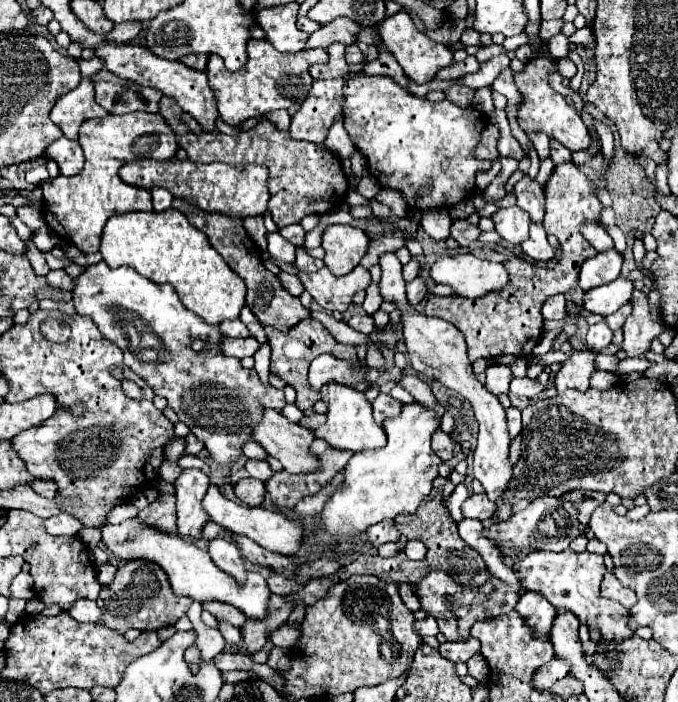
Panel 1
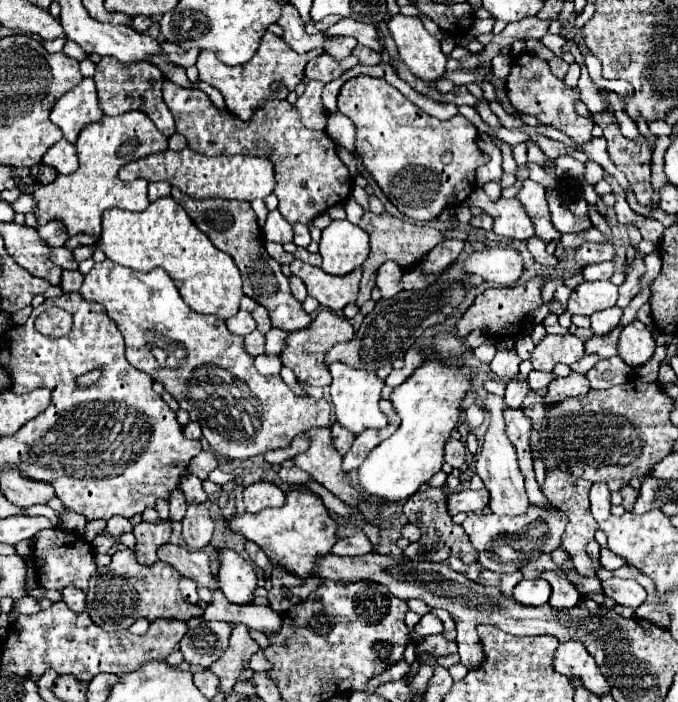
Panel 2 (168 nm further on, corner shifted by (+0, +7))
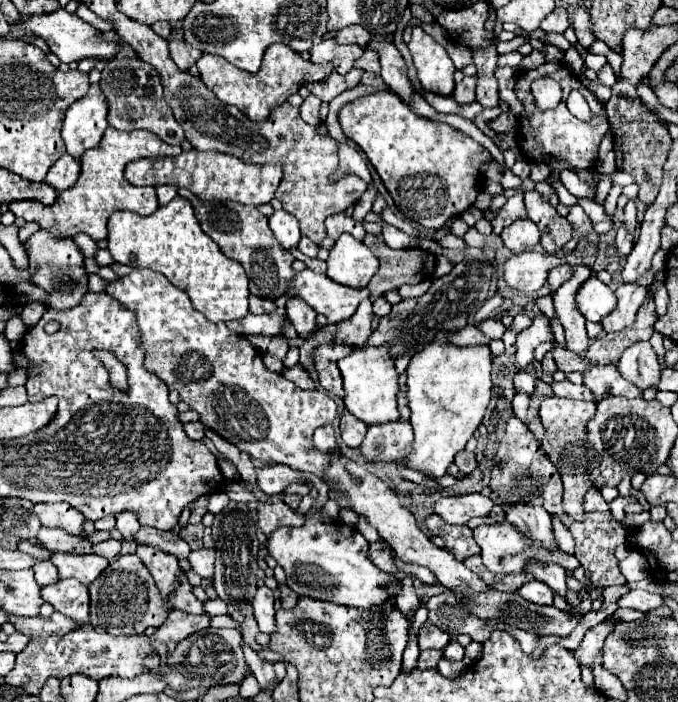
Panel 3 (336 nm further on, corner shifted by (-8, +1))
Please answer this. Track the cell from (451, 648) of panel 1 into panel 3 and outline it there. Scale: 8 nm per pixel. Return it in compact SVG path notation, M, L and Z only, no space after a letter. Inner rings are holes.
M422 650L418 658L418 666L420 670L426 670L426 668L436 668L438 662L442 658L442 650Z

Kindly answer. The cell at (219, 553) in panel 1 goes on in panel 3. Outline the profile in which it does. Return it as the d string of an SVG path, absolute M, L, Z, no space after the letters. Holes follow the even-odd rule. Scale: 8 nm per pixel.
M266 584L256 588L252 608L254 608L254 618L260 626L260 632L272 634L276 630L276 624L274 624L274 596L272 596L272 590Z

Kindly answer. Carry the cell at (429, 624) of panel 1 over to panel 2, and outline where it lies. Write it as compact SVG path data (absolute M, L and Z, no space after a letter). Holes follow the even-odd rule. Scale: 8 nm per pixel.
M424 614L422 618L420 618L420 622L414 626L414 632L418 634L418 636L430 636L430 634L438 634L438 632L442 632L442 622L440 622L440 618L436 616L436 614Z

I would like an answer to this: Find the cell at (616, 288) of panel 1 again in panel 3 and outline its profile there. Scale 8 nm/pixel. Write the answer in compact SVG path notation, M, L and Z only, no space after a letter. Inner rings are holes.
M594 274L576 296L578 310L584 314L590 322L600 322L604 316L608 316L616 308L616 294L610 290L610 286L602 284Z

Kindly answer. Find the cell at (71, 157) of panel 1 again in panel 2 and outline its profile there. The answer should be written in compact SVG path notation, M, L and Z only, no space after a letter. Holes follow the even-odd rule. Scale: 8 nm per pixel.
M62 138L52 148L48 148L48 152L42 158L42 164L52 166L58 174L72 174L78 168L76 146Z

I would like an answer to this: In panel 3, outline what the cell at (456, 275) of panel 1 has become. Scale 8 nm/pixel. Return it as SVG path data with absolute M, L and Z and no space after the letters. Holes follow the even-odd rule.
M522 252L514 254L504 264L504 280L510 288L520 290L524 294L532 294L542 288L546 282L548 270L560 264L584 264L576 252L568 252L564 256L546 254L546 252Z

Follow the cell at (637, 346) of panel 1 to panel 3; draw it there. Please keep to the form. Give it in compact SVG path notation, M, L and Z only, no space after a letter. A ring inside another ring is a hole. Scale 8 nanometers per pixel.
M636 342L622 352L618 362L620 374L636 384L640 390L648 386L656 386L660 380L660 362L658 354L650 346L650 342Z

